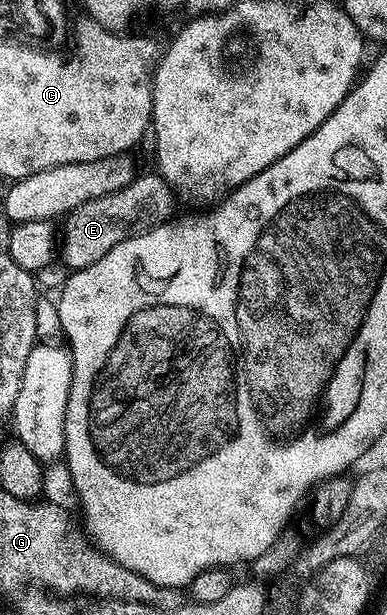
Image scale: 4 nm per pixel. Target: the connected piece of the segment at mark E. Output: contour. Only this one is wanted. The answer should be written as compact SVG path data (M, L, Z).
M135 175L134 181L124 190L116 190L112 194L104 194L104 198L92 198L92 202L84 202L84 206L76 206L76 210L64 217L60 224L60 260L67 264L67 269L77 270L98 264L112 246L124 242L133 236L152 230L157 224L164 224L175 215L175 194L161 175Z

